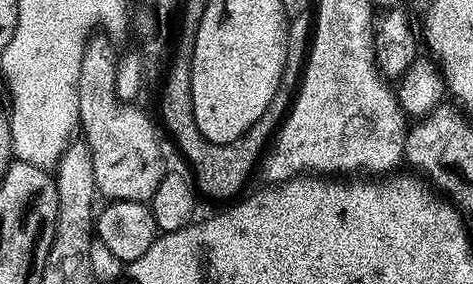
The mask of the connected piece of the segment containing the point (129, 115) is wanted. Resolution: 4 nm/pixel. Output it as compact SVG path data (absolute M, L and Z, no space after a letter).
M99 33L87 40L87 48L83 51L81 73L77 81L77 105L79 106L79 122L81 135L91 150L93 161L93 177L95 189L107 201L137 201L147 203L153 197L157 185L161 185L165 174L163 167L163 147L159 144L159 135L151 124L151 119L143 111L135 108L136 104L119 98L115 88L115 69L117 59L111 48L112 40L106 34Z

